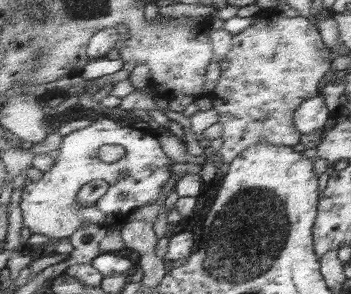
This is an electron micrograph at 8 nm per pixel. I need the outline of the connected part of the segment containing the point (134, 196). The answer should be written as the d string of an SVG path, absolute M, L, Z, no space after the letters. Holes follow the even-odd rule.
M114 118L92 121L88 126L64 136L52 168L44 173L43 179L24 186L21 195L23 225L30 234L63 239L70 238L79 222L85 222L88 217L98 219L107 227L125 223L135 209L159 199L163 185L171 179L172 163L175 165L157 132L137 128L137 123L136 127L135 124L123 126ZM103 145L121 145L126 154L116 162L106 163L99 157L99 149ZM94 178L108 182L109 188L92 209L80 205L77 195L81 187Z

